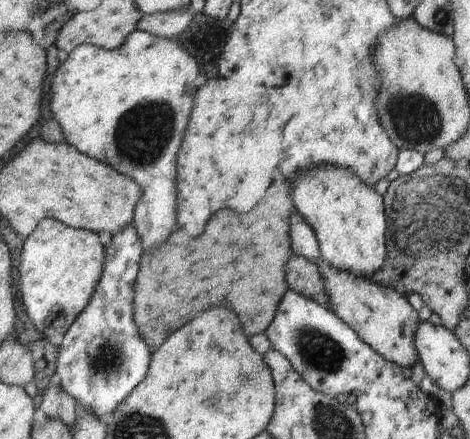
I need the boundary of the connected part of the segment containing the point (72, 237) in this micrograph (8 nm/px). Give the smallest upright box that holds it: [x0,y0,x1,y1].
[16,218,104,338]

